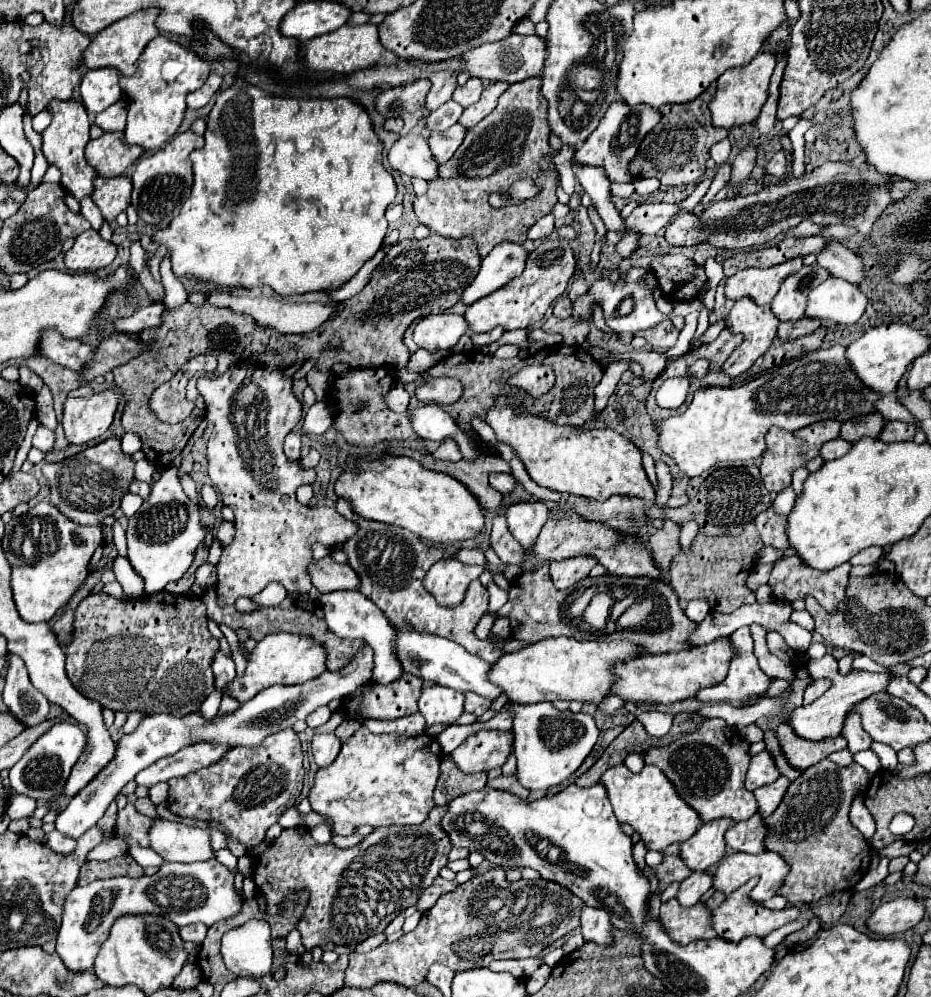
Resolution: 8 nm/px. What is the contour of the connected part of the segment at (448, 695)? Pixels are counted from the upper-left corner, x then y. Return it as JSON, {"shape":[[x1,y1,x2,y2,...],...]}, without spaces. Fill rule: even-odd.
{"shape":[[424,686,418,700,420,714,426,718,426,724,454,724,464,714,464,696,452,688]]}

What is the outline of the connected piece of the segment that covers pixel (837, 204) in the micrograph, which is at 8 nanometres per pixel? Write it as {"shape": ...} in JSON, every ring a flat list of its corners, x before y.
{"shape":[[826,162,802,178,786,178,778,184,764,186,758,194,714,202,700,216,684,214,670,222,664,238,676,246,710,242,716,248,746,250,770,242,802,220,818,226,844,224,856,228,862,236,868,236,876,218,892,202,892,180,896,178,874,172,868,162,862,162,862,166,852,166,852,162]]}

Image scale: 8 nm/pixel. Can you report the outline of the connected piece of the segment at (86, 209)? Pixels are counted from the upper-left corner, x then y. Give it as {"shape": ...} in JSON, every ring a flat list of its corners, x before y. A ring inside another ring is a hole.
{"shape":[[84,196,84,198,80,200,80,210,82,210,82,214,88,218,88,222,92,224,92,228,94,228,94,230,100,230,102,214,100,214,100,210,92,204,92,198,90,198,90,196]]}

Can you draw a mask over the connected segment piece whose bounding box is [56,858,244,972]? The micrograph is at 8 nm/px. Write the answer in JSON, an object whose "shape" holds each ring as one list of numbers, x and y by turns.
{"shape":[[212,858,192,864,164,862,152,876,94,880,86,886,76,886,64,904,62,926,56,938,56,954,62,958,68,970,90,972,114,920,126,914,168,916,168,920,172,920,176,926,188,926,196,922,212,926,216,922,228,920,236,916,244,904,242,894,236,892,234,874,236,870,224,868,216,858]]}

